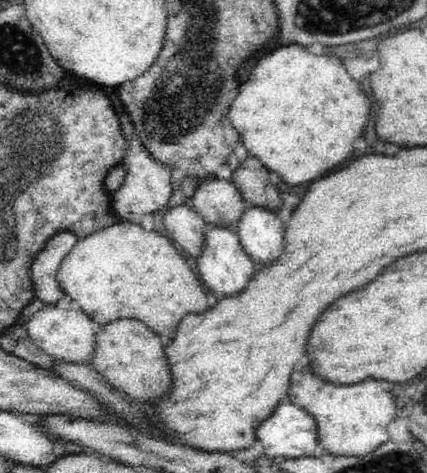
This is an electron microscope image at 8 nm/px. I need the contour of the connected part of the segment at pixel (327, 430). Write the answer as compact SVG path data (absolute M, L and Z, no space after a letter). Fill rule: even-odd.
M301 364L295 368L290 377L287 396L291 403L313 415L314 422L317 423L318 445L325 451L325 454L345 457L365 456L369 455L369 452L375 452L377 448L390 440L387 428L393 422L397 410L395 410L393 396L383 390L380 380L369 378L357 384L335 385L322 382L319 378L313 378L313 372L308 368L307 370L301 368Z

